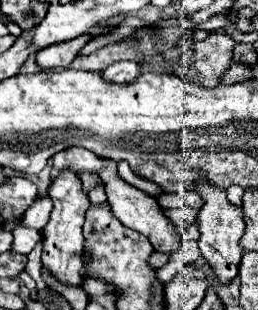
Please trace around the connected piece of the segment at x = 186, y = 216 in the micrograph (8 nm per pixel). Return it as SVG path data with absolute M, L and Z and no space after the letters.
M181 207L181 209L163 209L163 215L175 225L177 233L181 239L185 239L187 229L195 223L197 219L197 209L191 207Z

